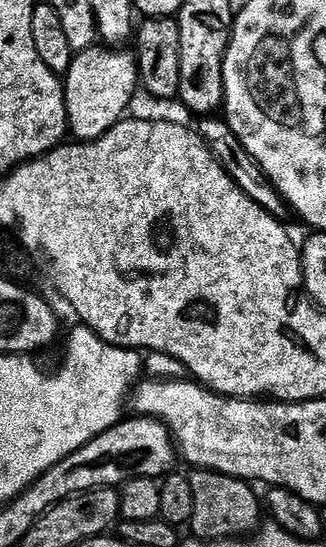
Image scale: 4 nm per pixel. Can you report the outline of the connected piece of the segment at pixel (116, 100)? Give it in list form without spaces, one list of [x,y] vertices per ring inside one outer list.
[[[93,46],[72,57],[72,64],[63,73],[62,83],[66,98],[68,132],[77,141],[96,140],[106,134],[118,121],[125,119],[132,95],[138,92],[140,71],[136,68],[136,58],[131,51],[117,50],[112,46]]]

